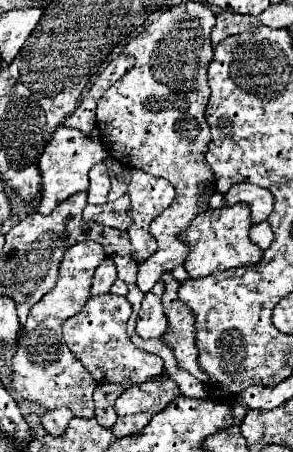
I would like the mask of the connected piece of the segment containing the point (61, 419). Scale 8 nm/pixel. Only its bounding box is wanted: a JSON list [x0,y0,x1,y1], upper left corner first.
[41,408,73,436]

